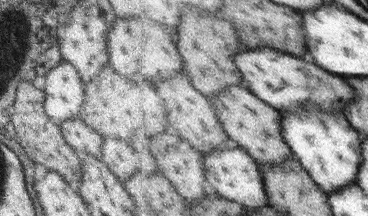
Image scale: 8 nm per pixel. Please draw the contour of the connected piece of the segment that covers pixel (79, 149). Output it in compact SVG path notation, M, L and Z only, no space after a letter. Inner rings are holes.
M67 119L59 124L61 137L79 154L89 154L101 159L101 137L89 129L85 123Z

